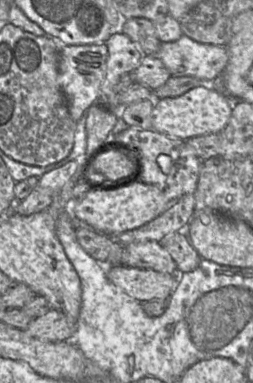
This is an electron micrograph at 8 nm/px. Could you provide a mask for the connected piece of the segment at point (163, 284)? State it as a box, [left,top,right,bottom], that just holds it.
[106,264,178,303]

